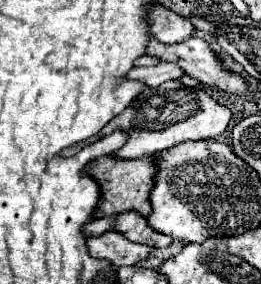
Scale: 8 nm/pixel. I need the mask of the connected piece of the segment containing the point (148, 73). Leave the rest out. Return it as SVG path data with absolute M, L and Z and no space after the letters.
M162 61L154 67L136 67L128 73L128 77L144 81L148 87L158 87L166 79L180 79L180 77L186 77L186 75L184 75L184 69L178 63Z

